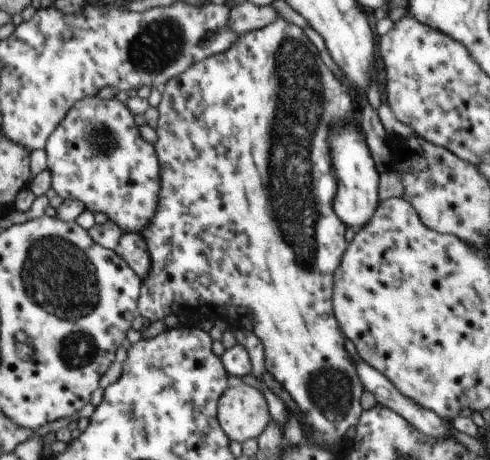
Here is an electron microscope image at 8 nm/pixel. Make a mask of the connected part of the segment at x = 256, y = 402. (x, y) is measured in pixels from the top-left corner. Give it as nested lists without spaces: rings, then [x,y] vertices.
[[[233,380],[218,400],[217,420],[230,441],[242,443],[260,436],[272,419],[260,390]]]

